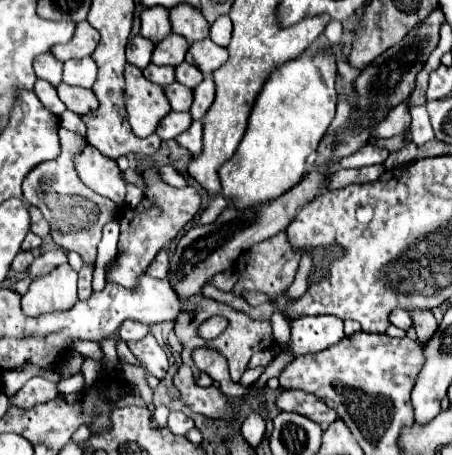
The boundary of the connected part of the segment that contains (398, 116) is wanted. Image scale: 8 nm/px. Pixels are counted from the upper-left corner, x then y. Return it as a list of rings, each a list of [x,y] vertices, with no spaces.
[[[402,103],[394,111],[390,111],[390,115],[378,125],[378,131],[372,133],[370,137],[392,137],[406,131],[408,127],[410,127],[410,111]]]

